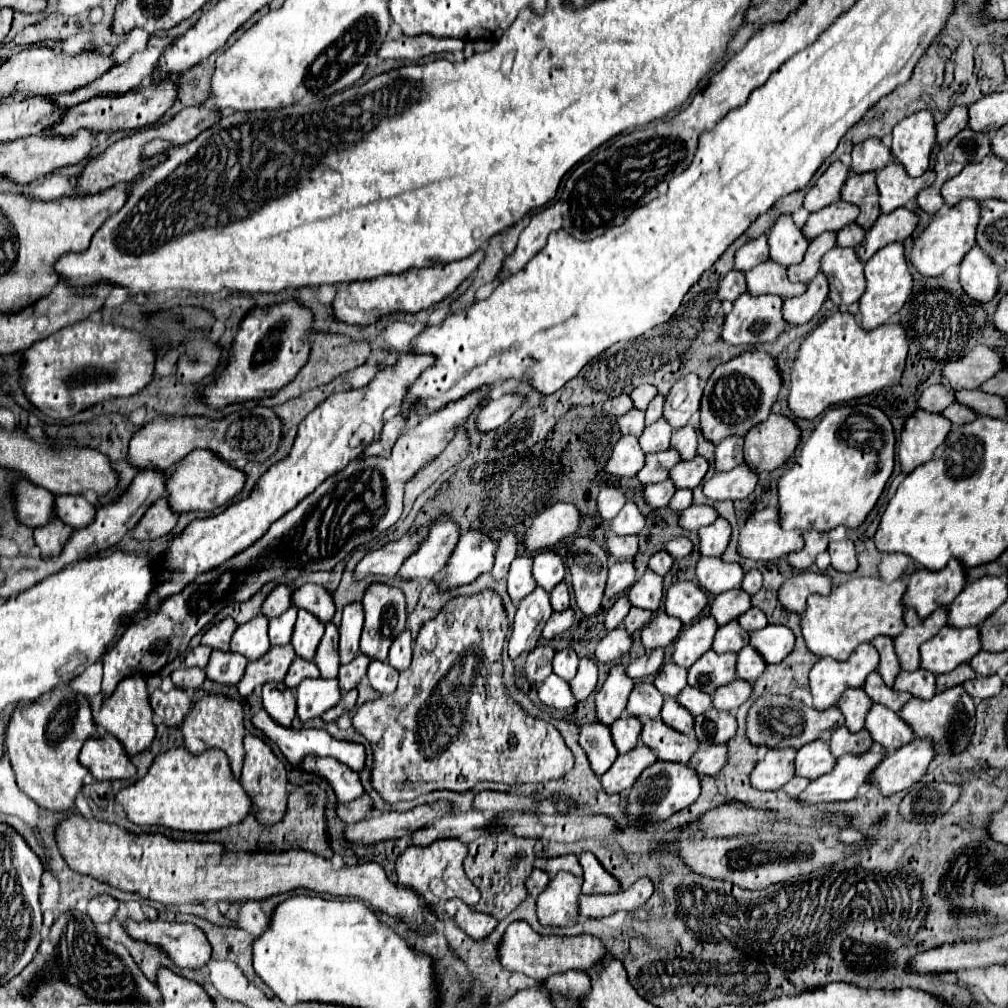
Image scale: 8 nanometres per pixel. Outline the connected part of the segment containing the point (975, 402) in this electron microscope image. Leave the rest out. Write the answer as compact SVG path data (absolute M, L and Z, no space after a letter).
M956 391L956 403L972 409L978 417L1004 419L1004 399L976 391Z

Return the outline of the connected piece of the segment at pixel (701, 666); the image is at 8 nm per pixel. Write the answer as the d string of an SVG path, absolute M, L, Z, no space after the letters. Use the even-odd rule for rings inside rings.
M706 651L690 669L688 685L712 695L718 687L736 679L736 653L718 655Z

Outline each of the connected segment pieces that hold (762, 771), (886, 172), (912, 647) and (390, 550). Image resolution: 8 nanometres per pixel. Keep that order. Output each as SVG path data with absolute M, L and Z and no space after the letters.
M768 751L766 757L750 773L750 785L758 791L776 791L792 779L792 761L796 751Z
M896 161L888 163L876 175L876 185L878 185L878 193L880 193L878 205L880 205L882 213L890 213L890 211L902 207L904 203L908 203L910 199L914 199L918 195L918 191L932 185L934 177L936 175L930 169L924 175L912 179L904 173L904 169L900 169L900 165L896 165Z
M906 609L904 613L906 629L894 639L896 657L902 671L916 671L920 667L920 645L932 639L944 625L946 625L946 609L938 609L932 613L932 617L926 617L920 621L912 609Z
M424 527L416 533L408 531L402 539L398 539L396 543L388 543L376 551L370 551L362 557L362 561L356 565L354 571L354 581L362 581L368 575L378 575L378 577L394 577L404 561L404 557L408 557L408 553L412 553L412 549L416 549L416 545L420 541L424 541L424 533L430 527Z

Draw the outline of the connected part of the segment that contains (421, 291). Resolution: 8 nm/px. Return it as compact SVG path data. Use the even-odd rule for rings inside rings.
M484 249L476 251L472 257L466 257L464 261L454 261L452 265L432 265L426 269L410 269L404 273L404 277L378 277L376 281L362 281L356 285L346 285L338 289L334 301L332 301L332 317L350 325L372 325L384 315L394 313L418 313L422 309L428 309L430 305L440 303L450 293L456 291L456 287L480 265L484 259Z

